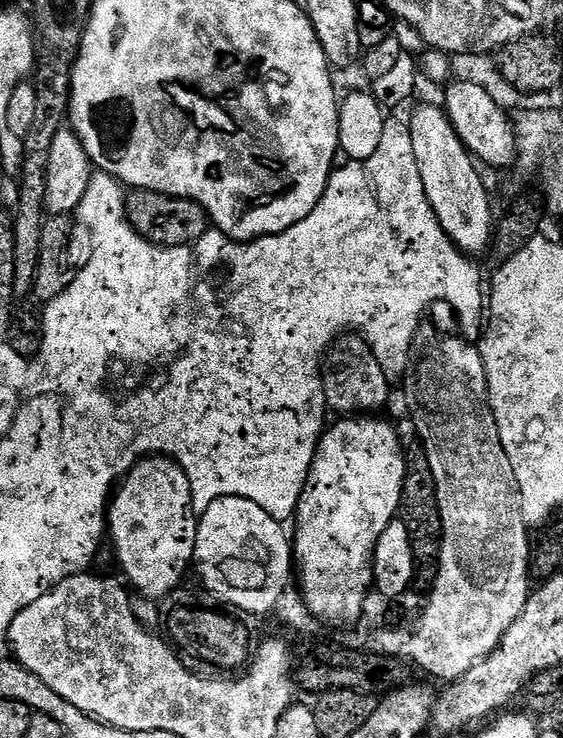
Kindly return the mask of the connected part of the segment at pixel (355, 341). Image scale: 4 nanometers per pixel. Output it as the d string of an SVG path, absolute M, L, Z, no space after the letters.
M341 334L336 337L328 349L323 361L322 386L324 387L324 403L336 414L376 414L388 400L388 384L390 377L378 366L378 358L370 350L370 346L360 336Z

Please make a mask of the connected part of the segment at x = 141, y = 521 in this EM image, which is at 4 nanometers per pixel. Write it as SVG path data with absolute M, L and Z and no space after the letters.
M152 454L133 464L131 472L123 477L122 483L115 489L106 512L106 532L110 540L112 536L112 544L116 547L116 560L124 571L123 579L133 589L136 587L139 595L157 602L181 587L183 580L180 579L196 555L197 523L197 517L192 513L192 487L175 460Z

